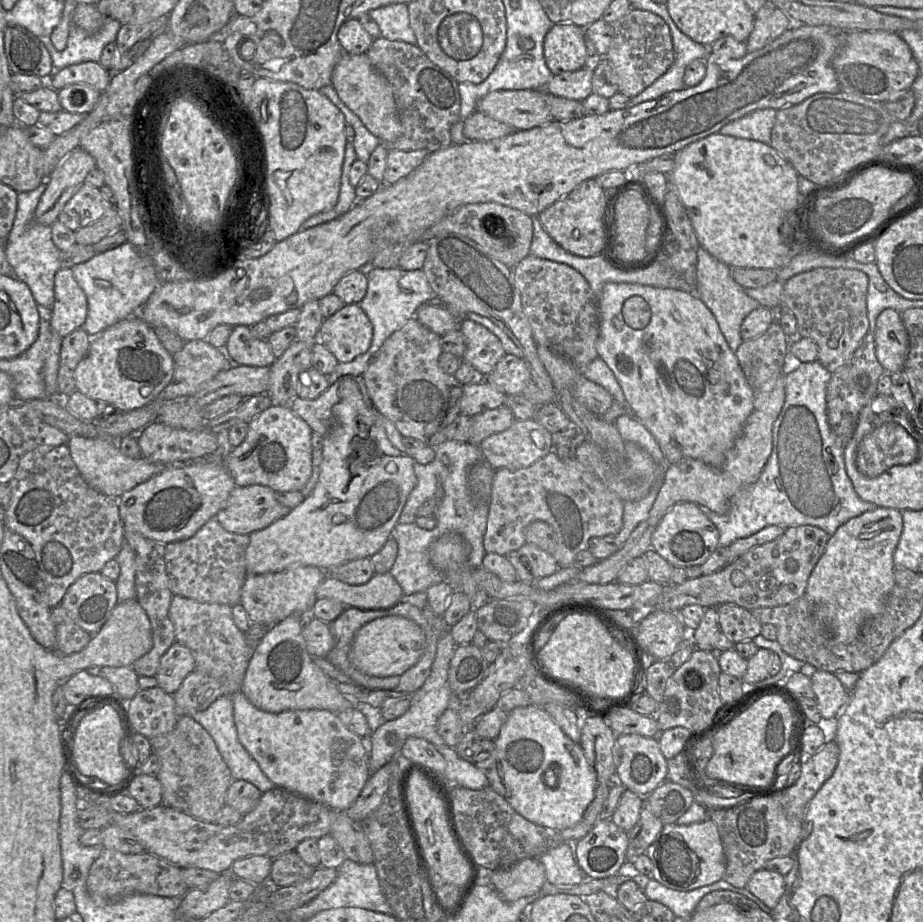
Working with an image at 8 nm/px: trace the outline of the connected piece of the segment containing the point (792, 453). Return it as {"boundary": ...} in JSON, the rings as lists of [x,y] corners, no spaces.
{"boundary":[[[818,361],[801,363],[795,370],[785,374],[785,401],[773,424],[772,452],[759,478],[753,484],[741,488],[730,499],[730,507],[726,514],[719,515],[704,506],[699,506],[717,528],[719,546],[728,547],[737,539],[749,537],[771,525],[784,529],[812,525],[819,527],[831,537],[842,524],[876,507],[861,500],[855,492],[846,473],[843,445],[829,426],[826,391],[831,376],[832,374]]]}

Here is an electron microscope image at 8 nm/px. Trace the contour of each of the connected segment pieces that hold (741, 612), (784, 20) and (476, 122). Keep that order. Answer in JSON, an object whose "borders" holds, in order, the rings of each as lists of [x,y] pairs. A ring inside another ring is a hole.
{"borders":[[[[721,604],[716,609],[720,631],[733,643],[752,640],[761,633],[762,624],[743,607]]],[[[766,5],[755,14],[754,28],[748,37],[747,53],[764,48],[789,28],[789,16],[782,10]]],[[[475,111],[465,121],[463,134],[467,141],[490,141],[511,134],[514,129],[483,113]]]]}

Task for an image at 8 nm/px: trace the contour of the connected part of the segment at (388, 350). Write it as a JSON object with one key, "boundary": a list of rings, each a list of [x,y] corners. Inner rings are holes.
{"boundary":[[[411,318],[392,333],[371,358],[362,375],[373,406],[402,435],[435,448],[447,440],[447,426],[460,414],[462,385],[454,375],[445,373],[438,360],[442,353],[441,337]]]}

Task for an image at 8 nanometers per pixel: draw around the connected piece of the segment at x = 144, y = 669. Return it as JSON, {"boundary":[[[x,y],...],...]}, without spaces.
{"boundary":[[[125,531],[125,541],[136,554],[135,599],[147,613],[151,623],[153,638],[153,646],[150,651],[137,659],[131,667],[139,677],[155,676],[162,655],[176,641],[174,625],[169,617],[169,607],[173,593],[170,590],[166,573],[165,545],[130,531]]]}

